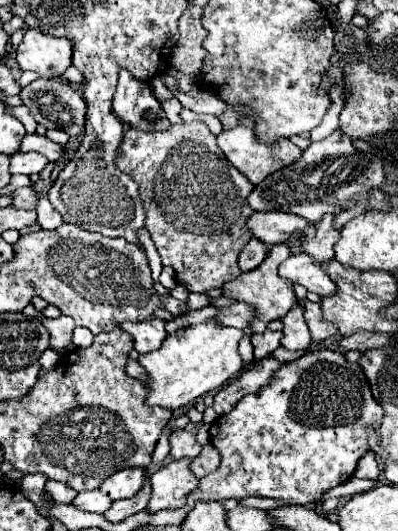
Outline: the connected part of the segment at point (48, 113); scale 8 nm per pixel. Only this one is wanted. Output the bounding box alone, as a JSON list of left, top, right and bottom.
[20,78,86,136]

